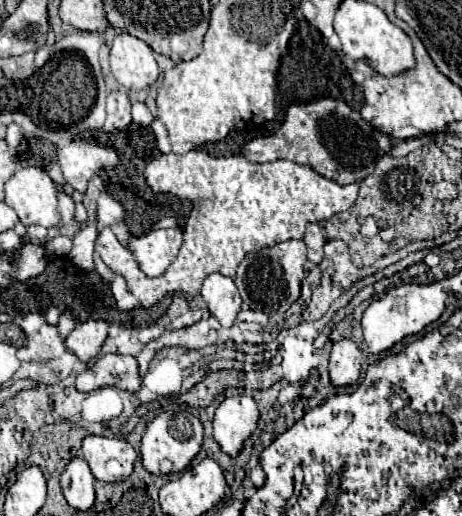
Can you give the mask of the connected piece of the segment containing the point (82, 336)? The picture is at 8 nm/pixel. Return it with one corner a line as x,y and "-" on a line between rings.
89,319
85,323
75,325
75,329
65,339
65,347
87,363
99,353
105,337
107,337
107,323

